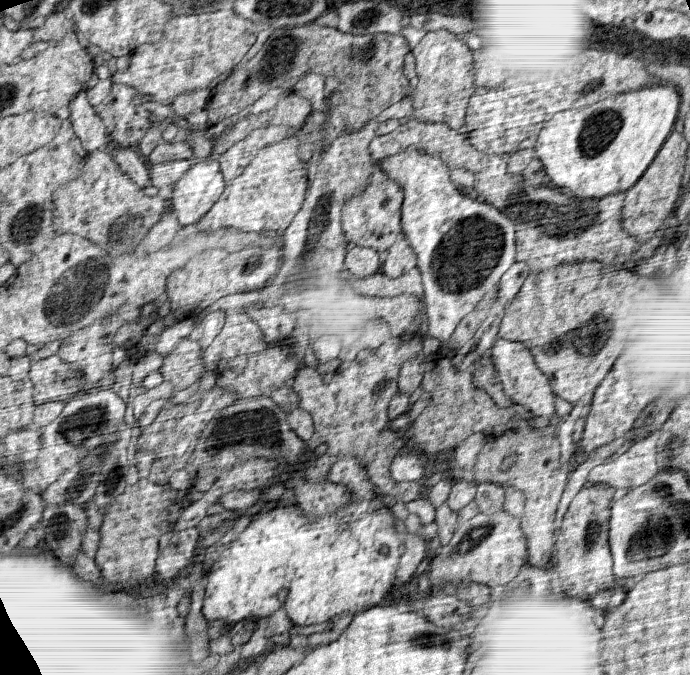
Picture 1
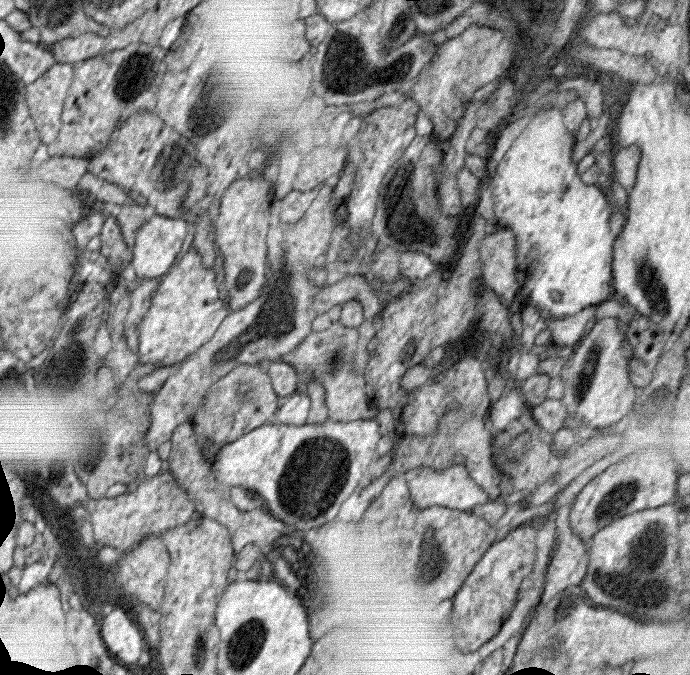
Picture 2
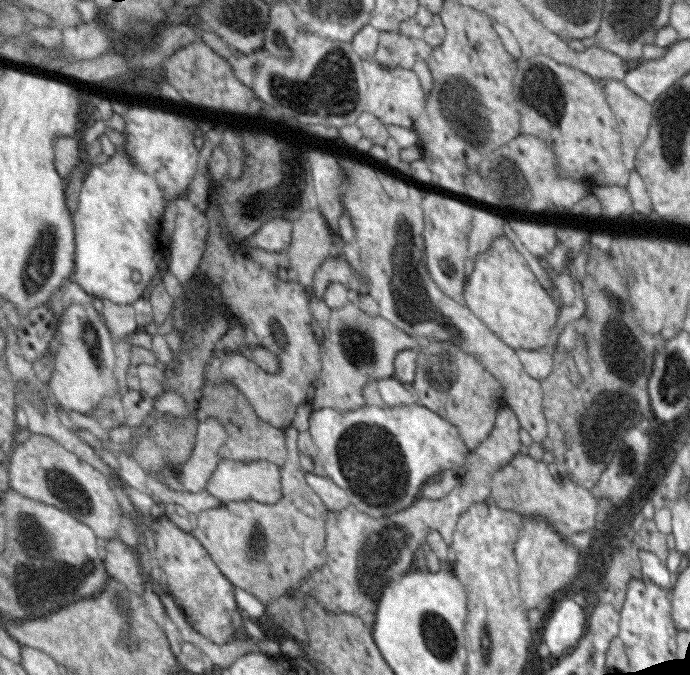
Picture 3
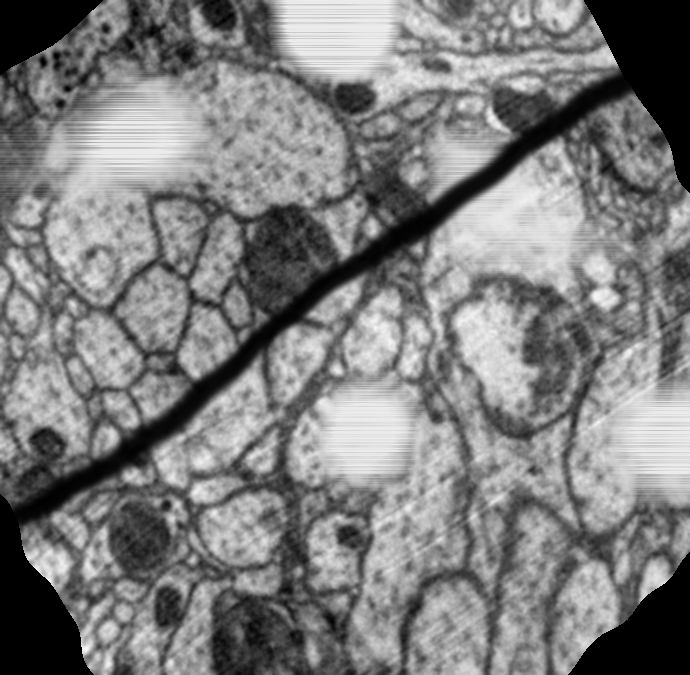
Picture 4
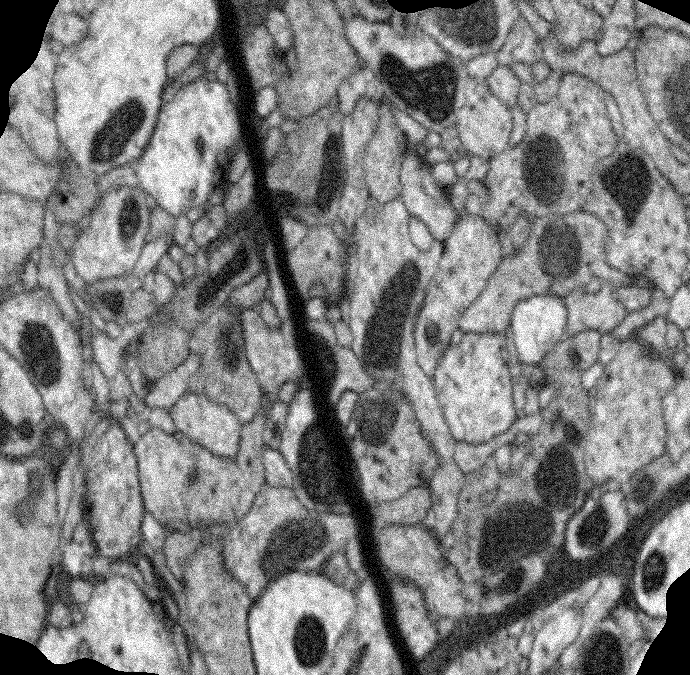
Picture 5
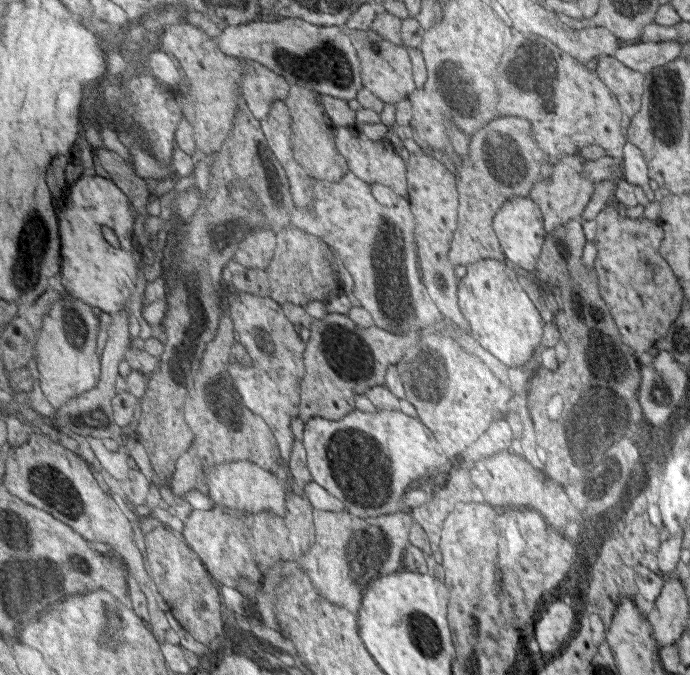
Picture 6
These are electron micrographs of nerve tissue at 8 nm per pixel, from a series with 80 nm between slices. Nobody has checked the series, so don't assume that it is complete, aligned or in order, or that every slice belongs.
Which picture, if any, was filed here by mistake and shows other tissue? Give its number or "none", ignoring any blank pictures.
4

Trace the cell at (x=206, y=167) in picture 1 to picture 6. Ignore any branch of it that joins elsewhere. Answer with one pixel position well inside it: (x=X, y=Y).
(x=521, y=226)

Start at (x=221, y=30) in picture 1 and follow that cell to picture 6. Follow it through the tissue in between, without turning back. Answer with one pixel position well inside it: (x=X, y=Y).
(x=643, y=296)

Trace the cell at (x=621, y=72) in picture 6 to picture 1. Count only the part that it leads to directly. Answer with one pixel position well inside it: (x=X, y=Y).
(x=18, y=136)

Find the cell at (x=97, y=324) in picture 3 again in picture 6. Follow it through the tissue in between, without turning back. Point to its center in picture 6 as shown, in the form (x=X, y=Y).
(x=69, y=366)

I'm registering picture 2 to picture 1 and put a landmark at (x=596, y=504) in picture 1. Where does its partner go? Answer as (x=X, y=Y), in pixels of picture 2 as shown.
(x=587, y=515)

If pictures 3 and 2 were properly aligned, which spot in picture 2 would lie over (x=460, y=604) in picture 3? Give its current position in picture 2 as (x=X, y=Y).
(x=230, y=609)

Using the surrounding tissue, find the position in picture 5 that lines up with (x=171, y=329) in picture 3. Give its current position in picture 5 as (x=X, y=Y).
(x=203, y=260)

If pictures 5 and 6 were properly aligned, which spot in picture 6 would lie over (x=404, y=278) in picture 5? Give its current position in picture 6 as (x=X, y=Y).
(x=392, y=242)

